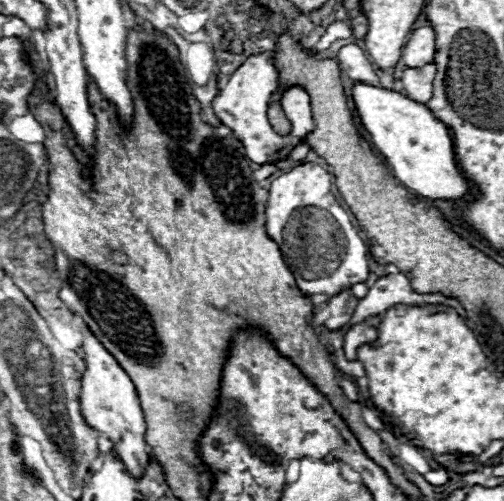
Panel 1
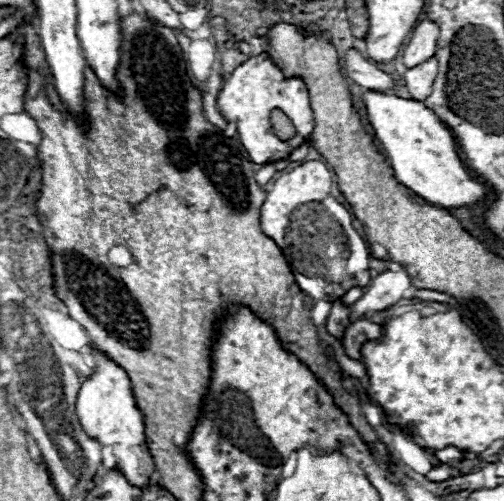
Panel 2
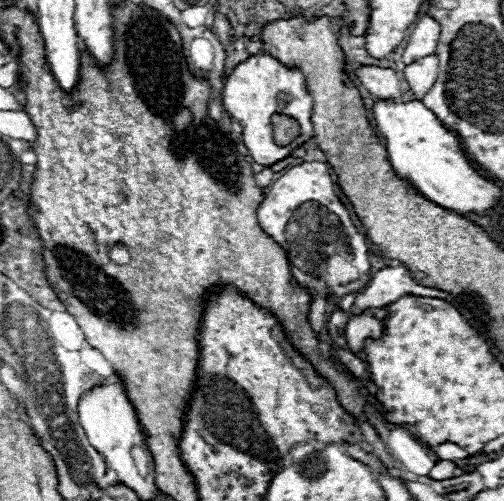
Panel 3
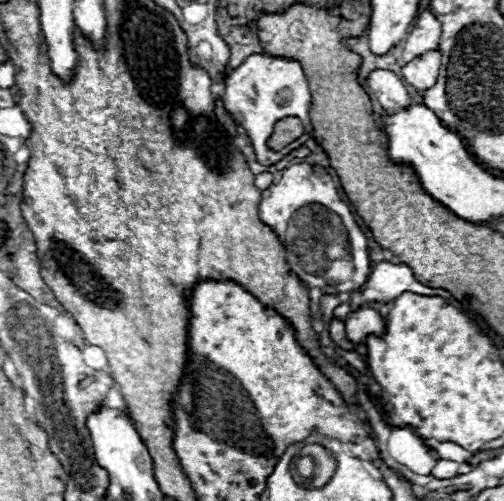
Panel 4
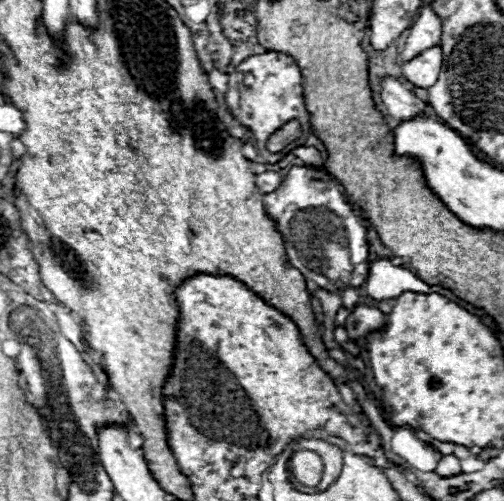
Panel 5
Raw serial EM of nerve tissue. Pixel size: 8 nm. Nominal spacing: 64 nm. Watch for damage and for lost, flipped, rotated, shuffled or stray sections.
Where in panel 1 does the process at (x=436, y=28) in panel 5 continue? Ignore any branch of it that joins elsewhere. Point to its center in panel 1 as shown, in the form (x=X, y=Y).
(x=420, y=51)

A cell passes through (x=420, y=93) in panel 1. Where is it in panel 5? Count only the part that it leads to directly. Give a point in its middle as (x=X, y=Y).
(x=423, y=72)

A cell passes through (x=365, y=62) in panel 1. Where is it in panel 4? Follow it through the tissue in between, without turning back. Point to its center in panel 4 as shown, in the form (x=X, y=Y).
(x=389, y=89)

